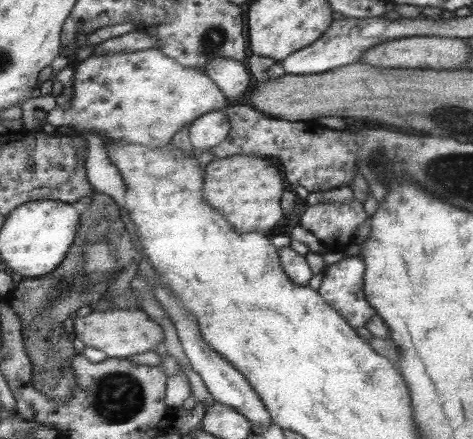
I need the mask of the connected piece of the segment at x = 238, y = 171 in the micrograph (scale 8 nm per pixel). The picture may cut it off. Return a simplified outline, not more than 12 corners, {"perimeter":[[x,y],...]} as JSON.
{"perimeter":[[259,157],[212,159],[205,201],[235,231],[281,217],[283,179]]}

